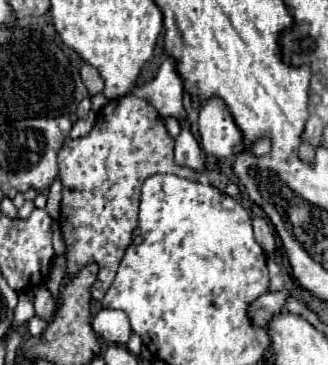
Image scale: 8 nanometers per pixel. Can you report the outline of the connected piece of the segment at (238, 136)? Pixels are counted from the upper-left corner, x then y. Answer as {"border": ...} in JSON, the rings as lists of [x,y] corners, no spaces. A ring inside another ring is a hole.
{"border":[[[212,96],[202,104],[198,134],[206,154],[216,158],[232,158],[242,150],[250,152],[252,156],[266,156],[272,146],[270,138],[260,138],[258,142],[246,146],[242,130],[238,130],[232,114],[218,96]]]}

